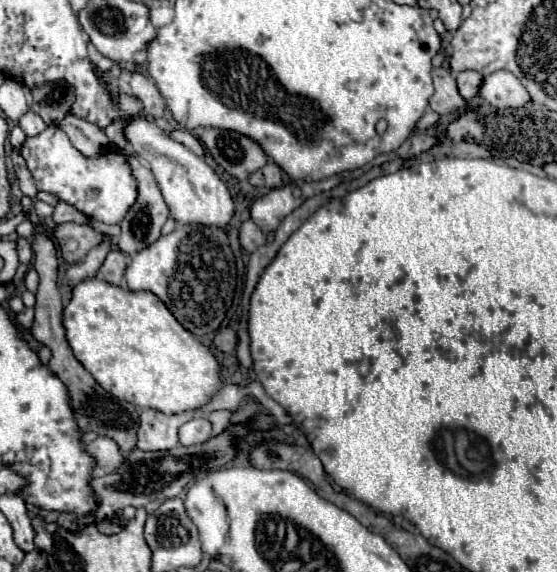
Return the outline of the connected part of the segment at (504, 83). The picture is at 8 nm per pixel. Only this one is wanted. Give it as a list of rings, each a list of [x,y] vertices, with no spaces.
[[[495,71],[483,77],[479,95],[493,107],[523,107],[531,103],[525,87],[509,71]]]

